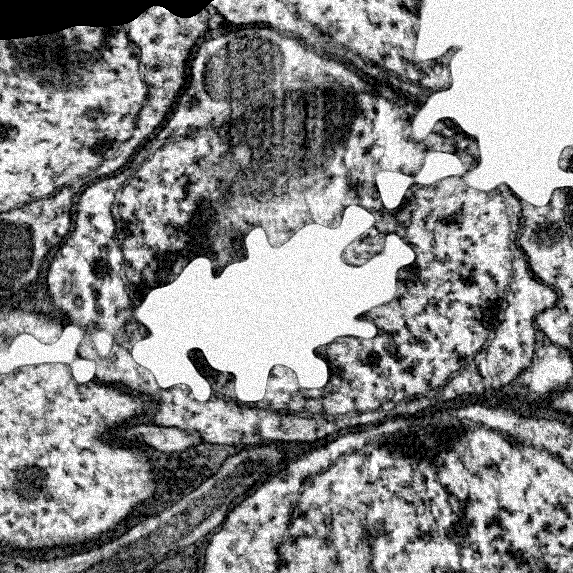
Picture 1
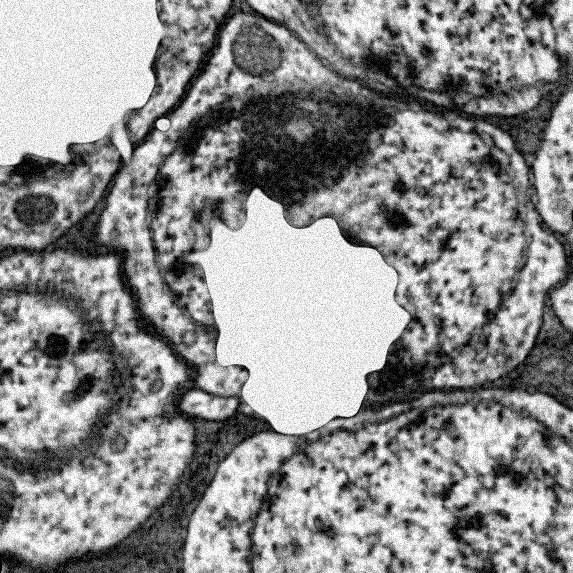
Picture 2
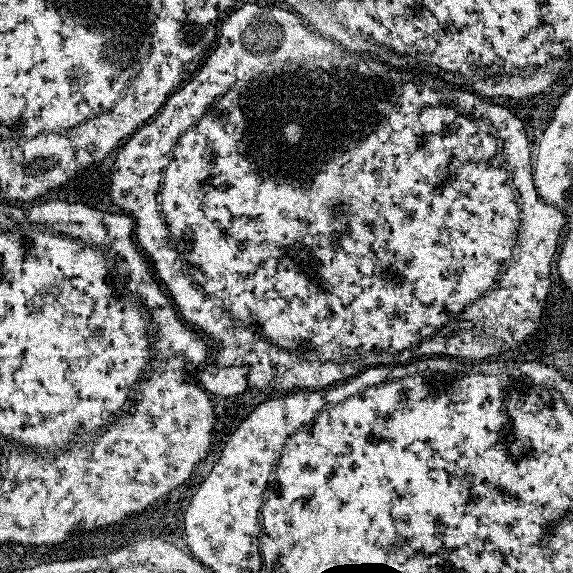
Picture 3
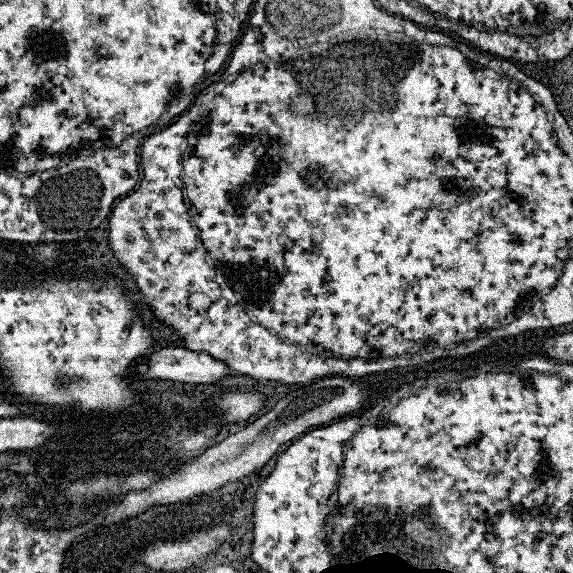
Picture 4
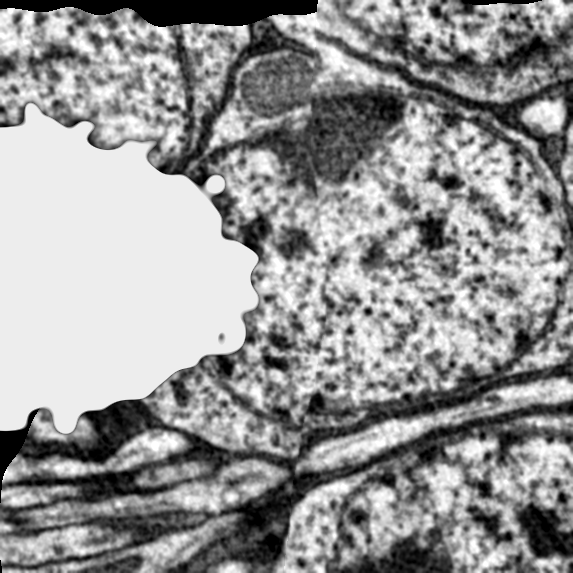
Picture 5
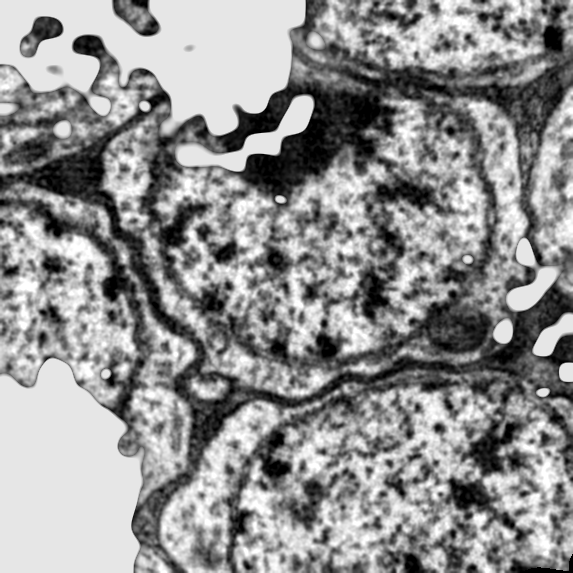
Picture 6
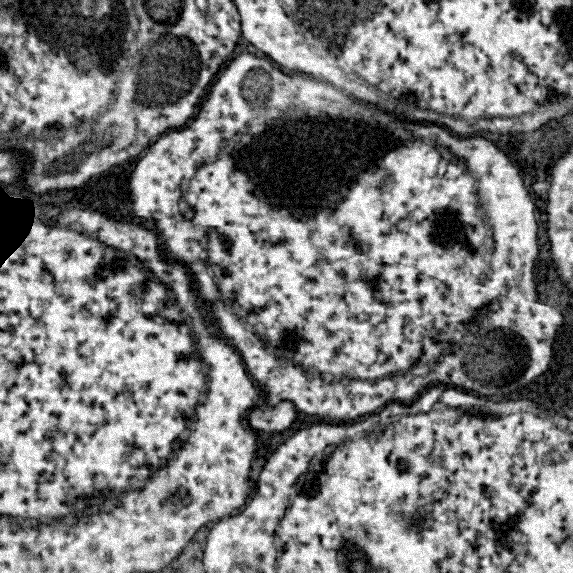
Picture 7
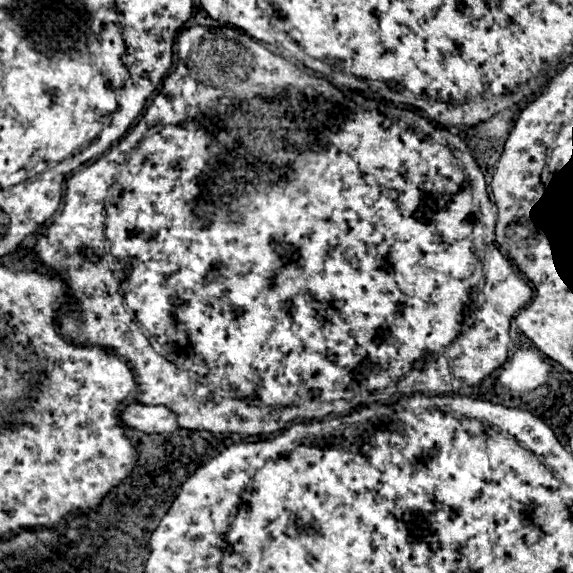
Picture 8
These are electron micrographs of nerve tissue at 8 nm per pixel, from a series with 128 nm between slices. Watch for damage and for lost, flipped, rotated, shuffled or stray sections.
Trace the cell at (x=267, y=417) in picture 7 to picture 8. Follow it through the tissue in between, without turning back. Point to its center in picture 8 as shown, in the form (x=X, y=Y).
(x=147, y=419)

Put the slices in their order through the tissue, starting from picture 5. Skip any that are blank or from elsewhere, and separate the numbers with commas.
5, 4, 1, 8, 2, 3, 6, 7

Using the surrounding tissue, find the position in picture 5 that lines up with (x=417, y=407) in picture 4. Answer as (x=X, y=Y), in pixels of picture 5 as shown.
(x=410, y=460)

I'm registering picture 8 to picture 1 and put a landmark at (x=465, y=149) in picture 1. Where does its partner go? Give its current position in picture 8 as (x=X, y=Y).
(x=444, y=139)

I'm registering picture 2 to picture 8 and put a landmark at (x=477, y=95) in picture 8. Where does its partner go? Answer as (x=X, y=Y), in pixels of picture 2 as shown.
(x=510, y=81)

